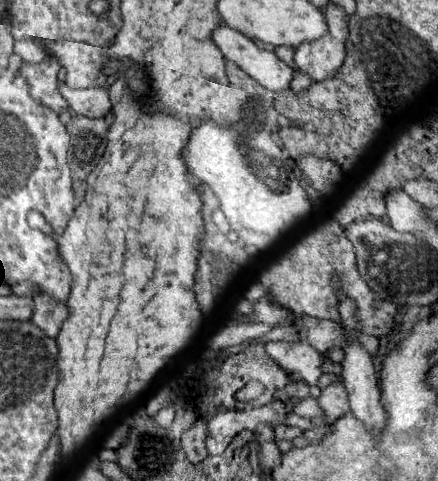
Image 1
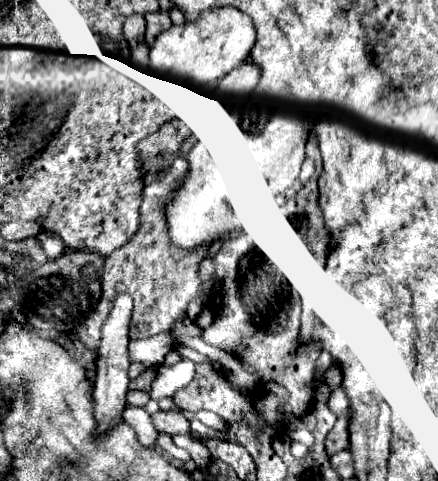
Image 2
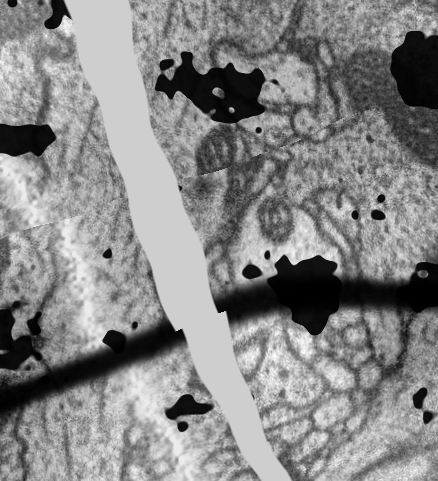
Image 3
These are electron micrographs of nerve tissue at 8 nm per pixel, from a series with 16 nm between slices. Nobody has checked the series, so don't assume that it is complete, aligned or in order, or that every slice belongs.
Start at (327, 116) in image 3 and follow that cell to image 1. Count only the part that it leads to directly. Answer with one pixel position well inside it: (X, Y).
(319, 59)

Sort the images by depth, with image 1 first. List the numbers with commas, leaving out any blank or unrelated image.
1, 2, 3

